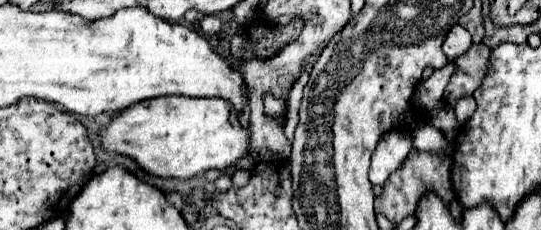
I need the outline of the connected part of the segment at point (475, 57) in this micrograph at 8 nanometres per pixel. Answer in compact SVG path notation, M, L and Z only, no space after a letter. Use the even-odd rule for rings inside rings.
M472 44L470 50L466 50L466 54L458 56L458 60L454 60L456 70L444 90L444 102L454 106L454 102L460 96L472 94L484 74L486 74L486 66L488 66L488 56L490 56L490 48L486 44Z

